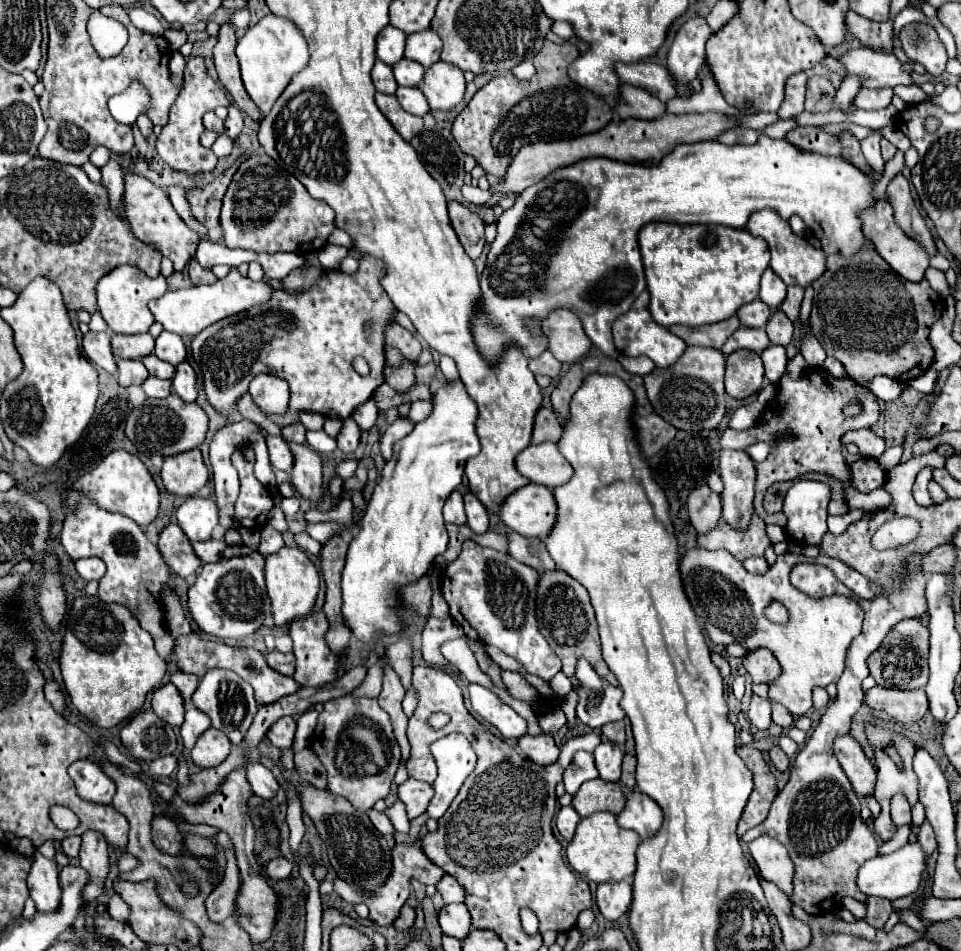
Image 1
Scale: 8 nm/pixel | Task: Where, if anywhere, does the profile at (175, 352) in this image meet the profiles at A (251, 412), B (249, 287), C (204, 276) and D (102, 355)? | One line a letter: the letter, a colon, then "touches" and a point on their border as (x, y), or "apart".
A: apart
B: touches (175, 333)
C: apart
D: apart

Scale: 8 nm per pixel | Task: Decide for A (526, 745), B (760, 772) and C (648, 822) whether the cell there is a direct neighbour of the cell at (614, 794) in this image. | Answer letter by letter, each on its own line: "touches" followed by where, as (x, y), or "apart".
A: apart
B: apart
C: touches (625, 803)

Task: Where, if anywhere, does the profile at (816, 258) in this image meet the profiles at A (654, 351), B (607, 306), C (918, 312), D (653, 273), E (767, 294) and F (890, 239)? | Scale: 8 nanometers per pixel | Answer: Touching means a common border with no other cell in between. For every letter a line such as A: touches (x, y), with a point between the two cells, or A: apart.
A: apart
B: touches (766, 208)
C: touches (823, 271)
D: touches (763, 240)
E: touches (778, 276)
F: apart

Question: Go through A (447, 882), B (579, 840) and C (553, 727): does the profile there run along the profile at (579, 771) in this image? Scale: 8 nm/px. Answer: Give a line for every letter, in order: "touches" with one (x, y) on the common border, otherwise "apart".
A: apart
B: apart
C: apart

